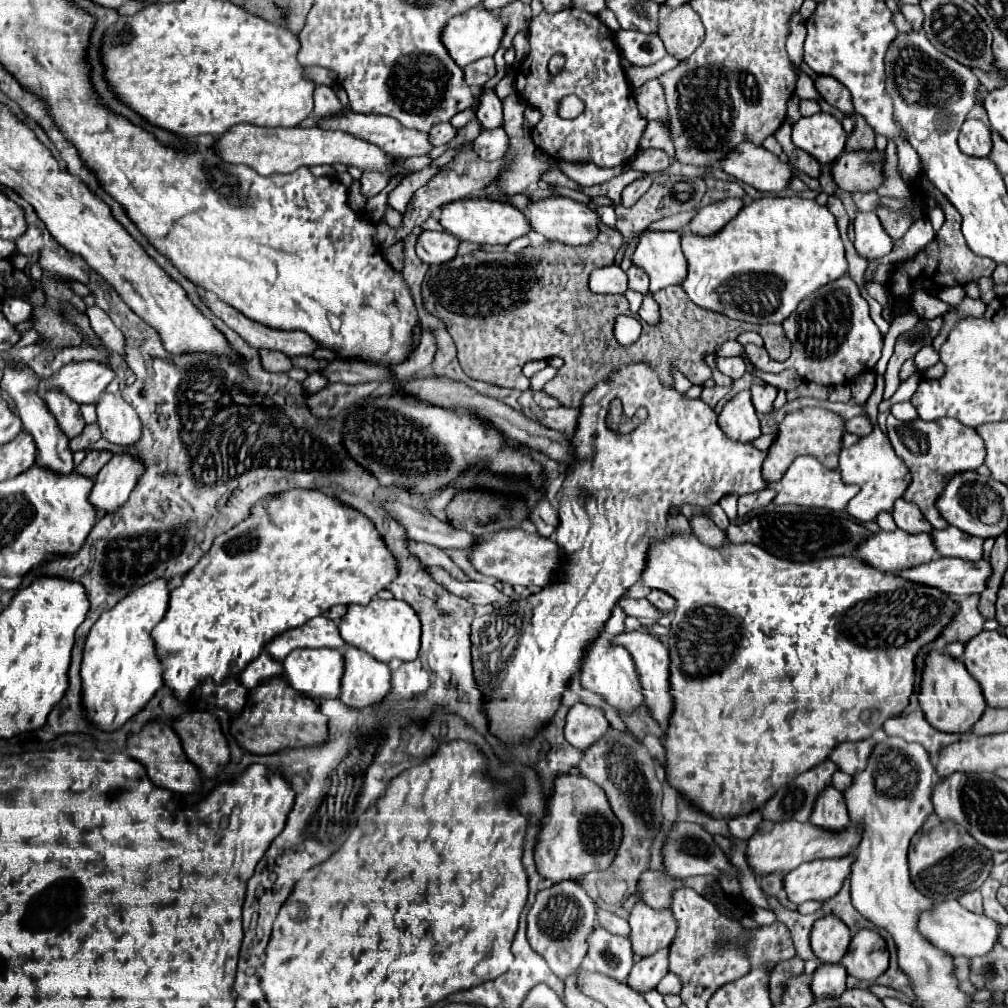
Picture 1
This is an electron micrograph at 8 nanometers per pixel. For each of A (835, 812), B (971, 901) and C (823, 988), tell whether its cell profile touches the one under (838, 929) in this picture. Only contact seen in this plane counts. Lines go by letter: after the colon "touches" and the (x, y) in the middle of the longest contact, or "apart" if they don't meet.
A: apart
B: apart
C: touches (830, 962)

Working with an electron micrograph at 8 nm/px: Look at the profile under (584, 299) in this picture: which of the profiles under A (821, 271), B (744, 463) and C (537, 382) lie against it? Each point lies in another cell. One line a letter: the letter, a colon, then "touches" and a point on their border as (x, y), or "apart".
A: touches (714, 310)
B: touches (620, 368)
C: touches (549, 380)

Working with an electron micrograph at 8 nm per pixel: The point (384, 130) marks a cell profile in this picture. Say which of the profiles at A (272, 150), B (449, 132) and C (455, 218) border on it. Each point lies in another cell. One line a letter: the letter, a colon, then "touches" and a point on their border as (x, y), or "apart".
A: touches (364, 139)
B: touches (430, 139)
C: apart

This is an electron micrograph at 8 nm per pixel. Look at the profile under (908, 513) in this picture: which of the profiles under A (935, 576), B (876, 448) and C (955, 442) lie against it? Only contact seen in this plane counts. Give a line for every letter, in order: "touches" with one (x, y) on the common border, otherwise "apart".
A: apart
B: touches (894, 503)
C: touches (920, 510)

